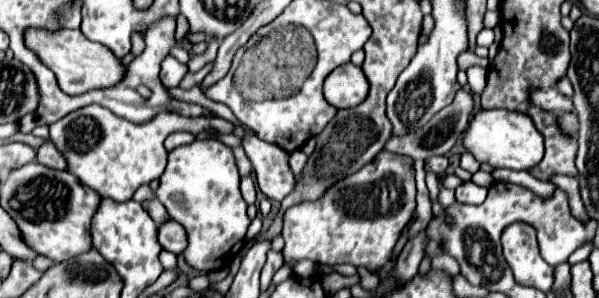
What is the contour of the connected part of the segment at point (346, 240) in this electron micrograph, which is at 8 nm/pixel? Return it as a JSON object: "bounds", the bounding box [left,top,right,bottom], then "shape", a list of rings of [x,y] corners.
{"bounds":[283,151,415,275],"shape":[[[381,151],[373,163],[335,183],[321,199],[305,201],[285,211],[283,255],[289,267],[297,259],[311,259],[327,265],[351,263],[369,271],[381,267],[379,275],[387,275],[393,267],[391,251],[415,211],[415,193],[413,159]]]}

